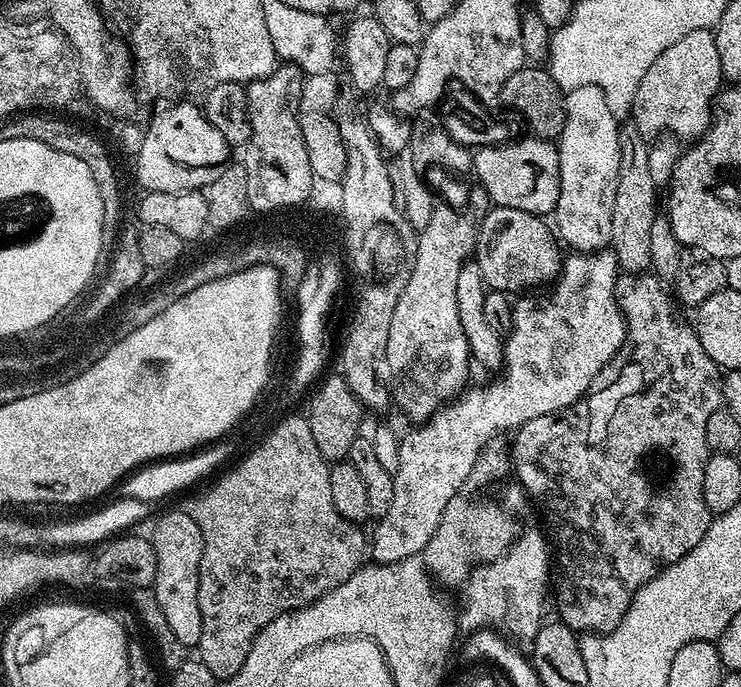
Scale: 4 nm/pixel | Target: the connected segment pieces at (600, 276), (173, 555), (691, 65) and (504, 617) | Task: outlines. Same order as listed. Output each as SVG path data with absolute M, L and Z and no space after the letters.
M610 250L565 255L560 275L551 285L552 293L549 296L524 294L517 299L520 301L512 312L512 329L508 336L506 332L504 340L501 376L485 388L469 387L461 391L455 400L438 409L429 420L417 423L405 436L399 437L398 466L391 473L393 498L390 508L375 521L376 529L372 534L370 532L370 556L375 563L402 562L423 552L430 538L434 538L434 530L438 530L438 522L442 522L442 514L446 506L450 506L450 498L465 491L478 454L489 441L504 434L500 432L511 433L530 422L530 418L555 416L591 389L596 375L616 357L617 350L624 345L624 316L616 305L614 294L617 275L616 256Z
M191 511L168 512L156 524L156 529L150 532L150 539L154 546L154 554L158 558L158 574L154 591L158 598L158 606L162 606L162 614L166 617L166 623L170 625L170 631L190 650L195 649L202 638L202 610L198 610L198 574L202 562L202 531Z
M710 28L690 30L690 34L678 38L678 42L674 42L674 46L670 46L670 50L663 52L654 66L646 70L646 78L642 78L634 94L631 123L645 138L660 138L663 132L669 132L672 135L669 137L695 142L712 122L714 101L723 80L715 31Z
M528 528L525 532L523 529L512 541L512 547L497 560L473 567L462 585L464 597L460 600L460 612L458 608L461 633L493 629L509 637L531 638L536 635L545 619L544 595L550 592L550 546L545 533L537 528Z

